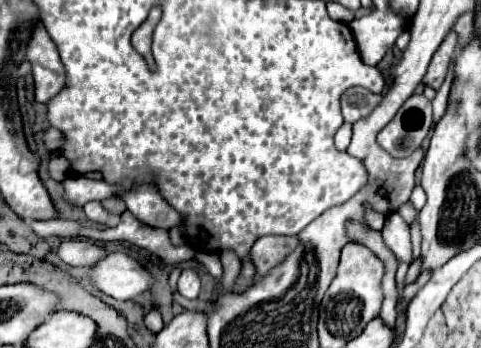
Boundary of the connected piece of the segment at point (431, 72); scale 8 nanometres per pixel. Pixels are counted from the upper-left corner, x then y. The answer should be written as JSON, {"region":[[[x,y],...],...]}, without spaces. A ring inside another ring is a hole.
{"region":[[[450,32],[450,34],[444,38],[444,42],[440,44],[440,48],[436,50],[436,54],[432,56],[432,62],[430,62],[430,66],[428,66],[428,72],[426,72],[424,80],[422,80],[426,86],[430,86],[430,88],[434,88],[434,90],[440,88],[440,84],[442,84],[444,78],[446,78],[448,64],[450,64],[450,58],[452,58],[454,50],[456,50],[456,34]]]}

